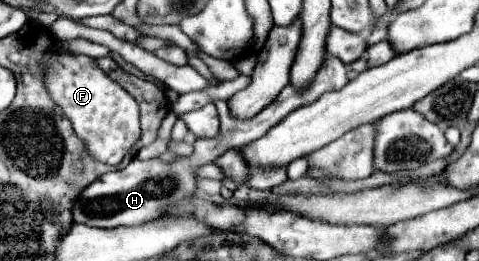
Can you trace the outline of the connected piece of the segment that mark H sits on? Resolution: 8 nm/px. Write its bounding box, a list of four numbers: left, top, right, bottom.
[72,55,348,227]

